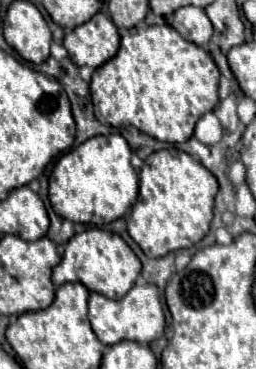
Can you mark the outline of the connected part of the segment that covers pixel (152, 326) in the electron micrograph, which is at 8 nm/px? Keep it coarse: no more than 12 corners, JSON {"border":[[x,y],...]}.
{"border":[[139,281],[119,301],[89,295],[97,339],[151,343],[165,329],[159,289]]}

